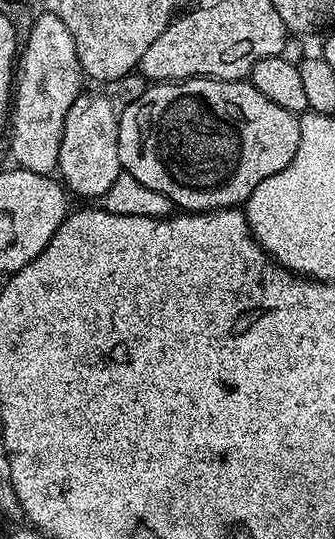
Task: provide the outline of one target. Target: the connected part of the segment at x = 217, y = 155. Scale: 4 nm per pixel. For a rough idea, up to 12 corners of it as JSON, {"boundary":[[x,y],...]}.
{"boundary":[[248,81],[148,87],[119,160],[185,212],[240,207],[299,148]]}

